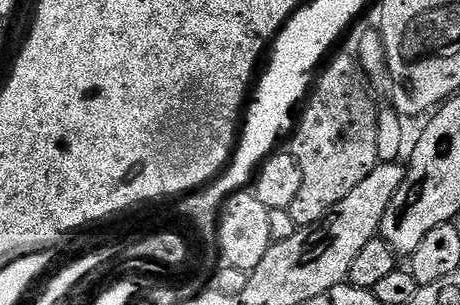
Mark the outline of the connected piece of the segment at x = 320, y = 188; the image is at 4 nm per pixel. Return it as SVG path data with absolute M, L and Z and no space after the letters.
M354 55L334 56L330 57L331 65L329 60L326 67L318 73L319 81L316 84L314 81L310 89L309 99L302 109L303 117L301 112L293 128L295 137L289 145L291 156L297 166L301 166L301 191L297 193L297 198L293 198L289 209L296 229L315 227L333 210L333 206L337 206L337 202L341 202L341 198L346 198L359 183L365 182L365 178L369 178L369 174L373 174L373 170L381 163L377 154L379 111L370 90L367 89L369 77Z

